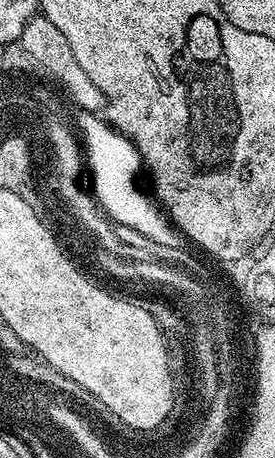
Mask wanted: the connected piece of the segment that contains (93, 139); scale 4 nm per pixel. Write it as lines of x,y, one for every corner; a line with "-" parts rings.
81,111
79,119
87,134
87,139
92,146
89,153
85,155
86,165
91,165
91,182
95,186
93,194
97,199
98,205
103,207
109,200
115,200
115,215
131,216
131,220
137,220
137,228
134,231
136,235
141,232
151,234
151,224
163,224
167,215
157,205
154,197
145,195
139,191
139,186
135,183
135,177
141,174
141,163
137,148
124,134
118,134
108,122
106,122
98,113
90,114

